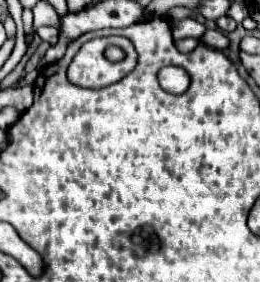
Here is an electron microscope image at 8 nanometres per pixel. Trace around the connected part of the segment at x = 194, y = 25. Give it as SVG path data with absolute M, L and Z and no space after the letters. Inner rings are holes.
M193 17L183 19L183 21L173 25L173 39L181 39L181 37L195 37L195 39L199 39L199 37L203 37L203 33L205 33L205 25L199 23Z

